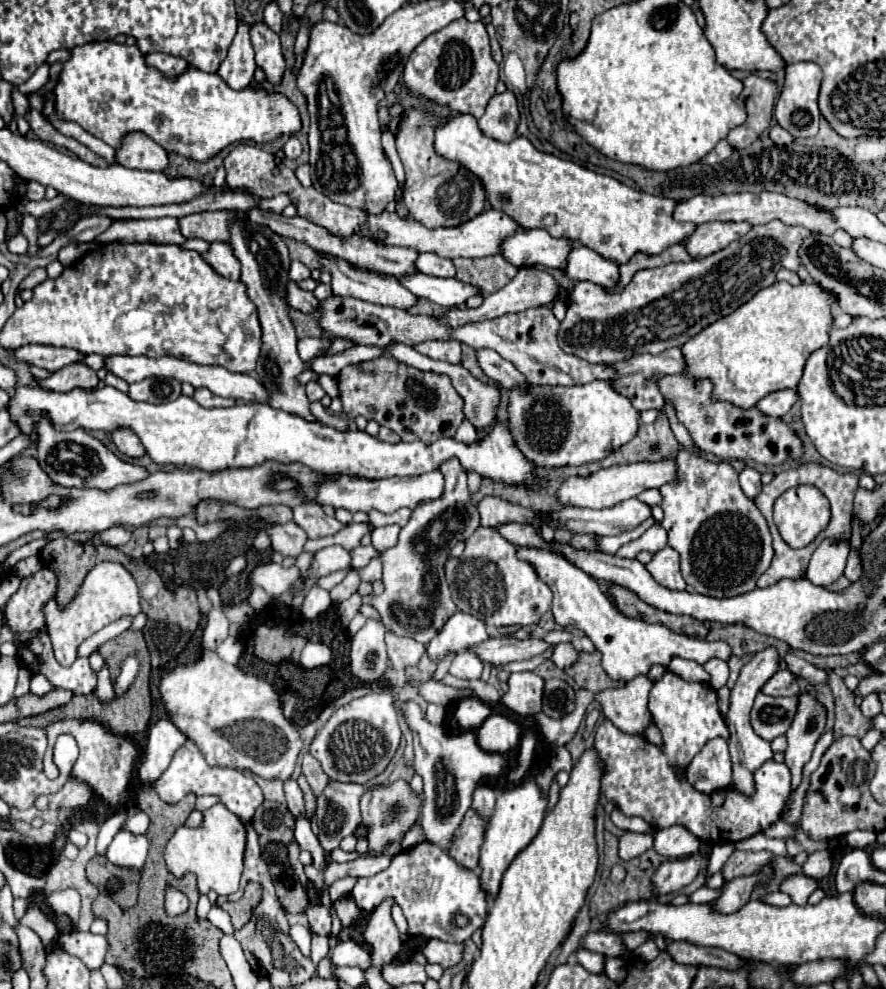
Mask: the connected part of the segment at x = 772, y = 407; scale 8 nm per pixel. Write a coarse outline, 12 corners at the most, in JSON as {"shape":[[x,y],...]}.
{"shape":[[794,390],[764,396],[756,408],[780,418],[798,400]]}

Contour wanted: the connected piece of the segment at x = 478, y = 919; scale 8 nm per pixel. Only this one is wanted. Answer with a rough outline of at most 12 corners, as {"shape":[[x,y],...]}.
{"shape":[[426,842],[350,894],[392,896],[410,936],[468,940],[488,894],[476,872]]}

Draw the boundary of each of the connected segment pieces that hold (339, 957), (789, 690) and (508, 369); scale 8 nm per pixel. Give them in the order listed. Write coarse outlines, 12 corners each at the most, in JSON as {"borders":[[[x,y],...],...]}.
{"borders":[[[352,940],[336,944],[338,966],[372,966],[370,954]],[[778,670],[762,688],[768,696],[796,696],[790,670]],[[476,350],[478,366],[498,386],[528,386],[526,378],[498,352]]]}

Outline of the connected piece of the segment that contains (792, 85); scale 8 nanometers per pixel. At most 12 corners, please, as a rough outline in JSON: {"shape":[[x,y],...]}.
{"shape":[[814,62],[786,66],[774,106],[794,138],[818,134],[822,70]]}

